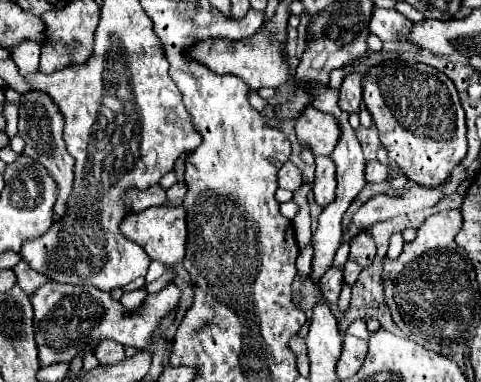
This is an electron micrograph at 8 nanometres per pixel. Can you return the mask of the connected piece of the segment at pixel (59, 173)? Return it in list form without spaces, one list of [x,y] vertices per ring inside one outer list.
[[[45,92],[23,94],[23,100],[19,104],[19,134],[25,140],[23,152],[29,158],[33,158],[35,162],[41,162],[41,166],[45,166],[45,170],[49,170],[49,174],[53,174],[53,180],[57,182],[59,196],[57,196],[57,202],[53,206],[53,222],[57,222],[57,218],[61,218],[61,214],[65,212],[65,202],[69,200],[69,194],[73,190],[75,158],[65,150],[65,142],[61,138],[63,116],[61,116],[61,110],[55,106],[55,102],[51,100],[49,94],[45,94]]]

